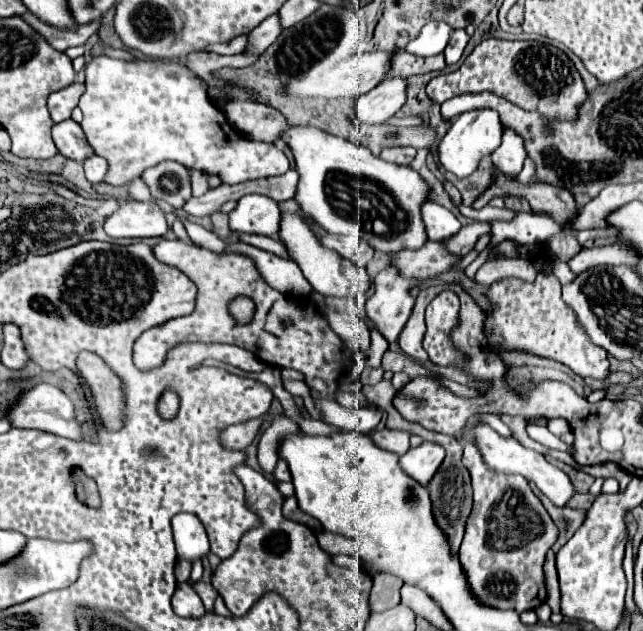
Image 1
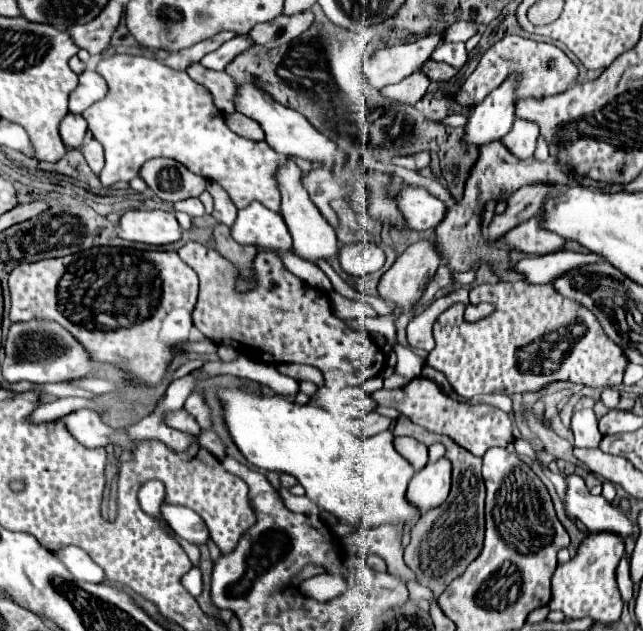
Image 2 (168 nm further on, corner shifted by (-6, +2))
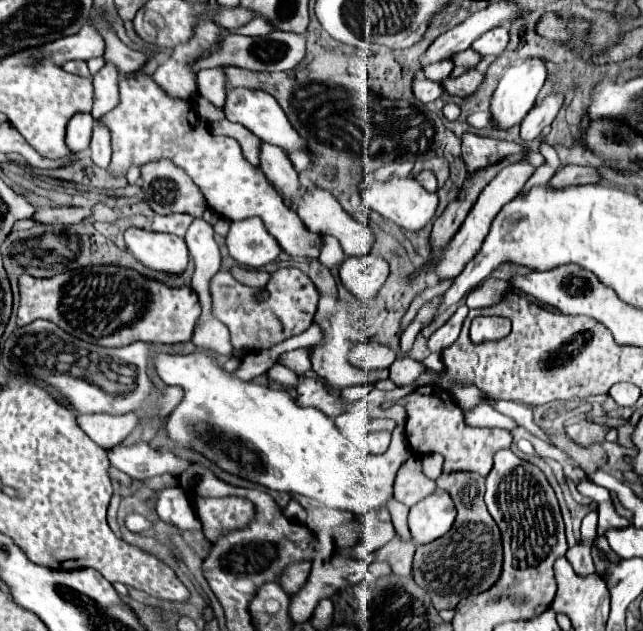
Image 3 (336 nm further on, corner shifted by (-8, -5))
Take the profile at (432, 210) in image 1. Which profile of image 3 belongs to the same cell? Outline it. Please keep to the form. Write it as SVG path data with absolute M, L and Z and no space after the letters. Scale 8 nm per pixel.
M412 177L392 179L386 183L378 183L378 181L368 179L360 185L360 195L362 195L362 201L372 211L378 211L380 215L394 221L398 227L402 227L406 231L424 229L432 221L432 217L436 215L436 209L438 209L438 195L422 189L422 185L418 185L418 181L414 181Z

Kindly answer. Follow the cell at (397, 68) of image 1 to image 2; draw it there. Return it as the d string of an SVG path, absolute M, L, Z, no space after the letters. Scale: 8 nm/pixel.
M428 60L428 66L424 66L422 70L430 80L434 82L446 82L450 78L454 78L458 74L456 68L448 66L448 64L440 64L440 62L434 62L434 60Z

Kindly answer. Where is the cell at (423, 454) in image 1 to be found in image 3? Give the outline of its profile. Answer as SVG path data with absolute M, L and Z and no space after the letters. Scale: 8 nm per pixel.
M436 489L430 497L424 497L422 501L418 501L418 505L410 507L408 513L410 533L418 545L430 543L442 537L452 527L454 517L456 509L448 493Z

